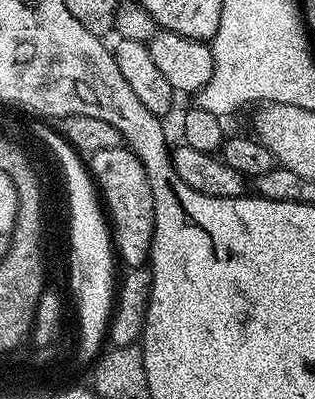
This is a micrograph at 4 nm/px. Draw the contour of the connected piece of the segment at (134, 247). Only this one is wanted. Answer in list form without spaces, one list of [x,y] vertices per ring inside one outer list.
[[[126,146],[117,149],[101,149],[101,153],[93,153],[89,157],[89,170],[95,181],[95,186],[101,196],[102,206],[105,208],[106,218],[109,220],[109,230],[113,250],[120,264],[124,268],[147,267],[151,258],[151,238],[155,228],[155,206],[151,196],[149,177],[143,168],[143,162],[139,160],[134,150]]]

